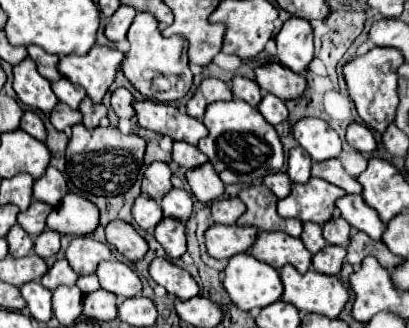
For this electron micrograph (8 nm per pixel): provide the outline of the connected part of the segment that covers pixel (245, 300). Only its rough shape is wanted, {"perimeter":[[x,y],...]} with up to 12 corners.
{"perimeter":[[249,253],[225,267],[225,291],[243,309],[283,295],[277,269]]}

